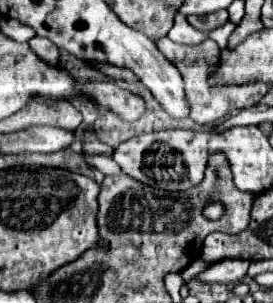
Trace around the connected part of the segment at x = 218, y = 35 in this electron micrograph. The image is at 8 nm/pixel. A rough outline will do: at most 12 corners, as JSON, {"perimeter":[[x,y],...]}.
{"perimeter":[[231,21],[213,29],[209,39],[213,39],[221,49],[227,45],[227,37],[237,25]]}

